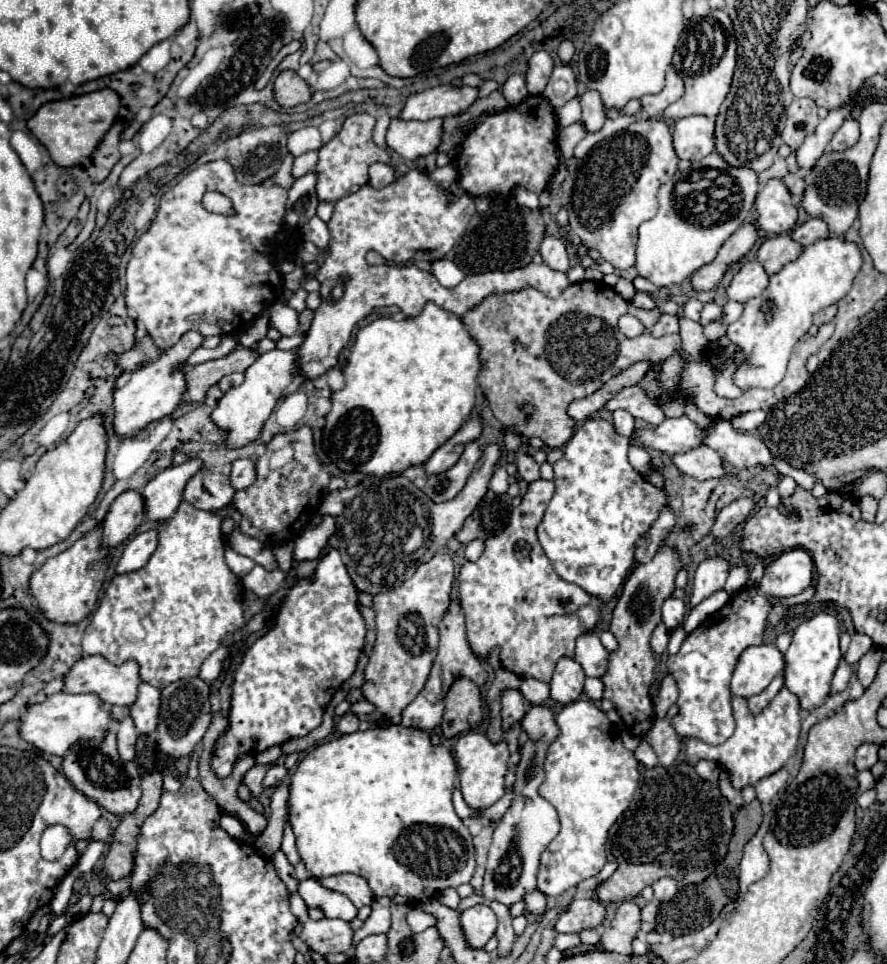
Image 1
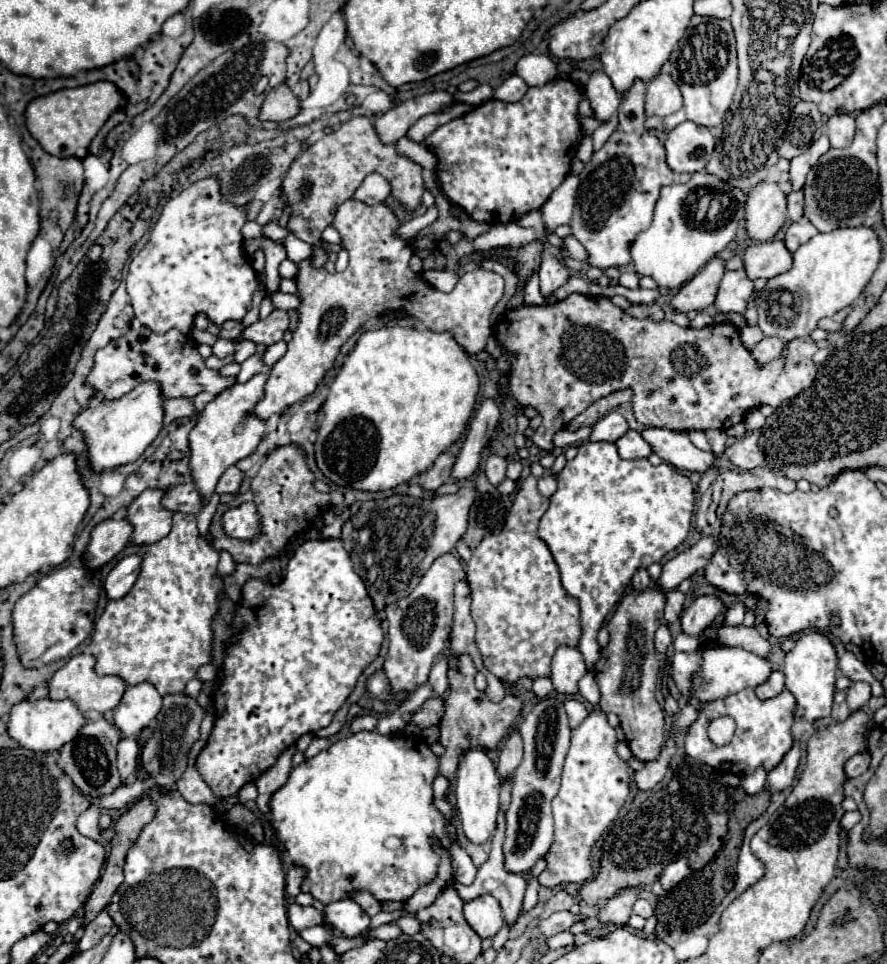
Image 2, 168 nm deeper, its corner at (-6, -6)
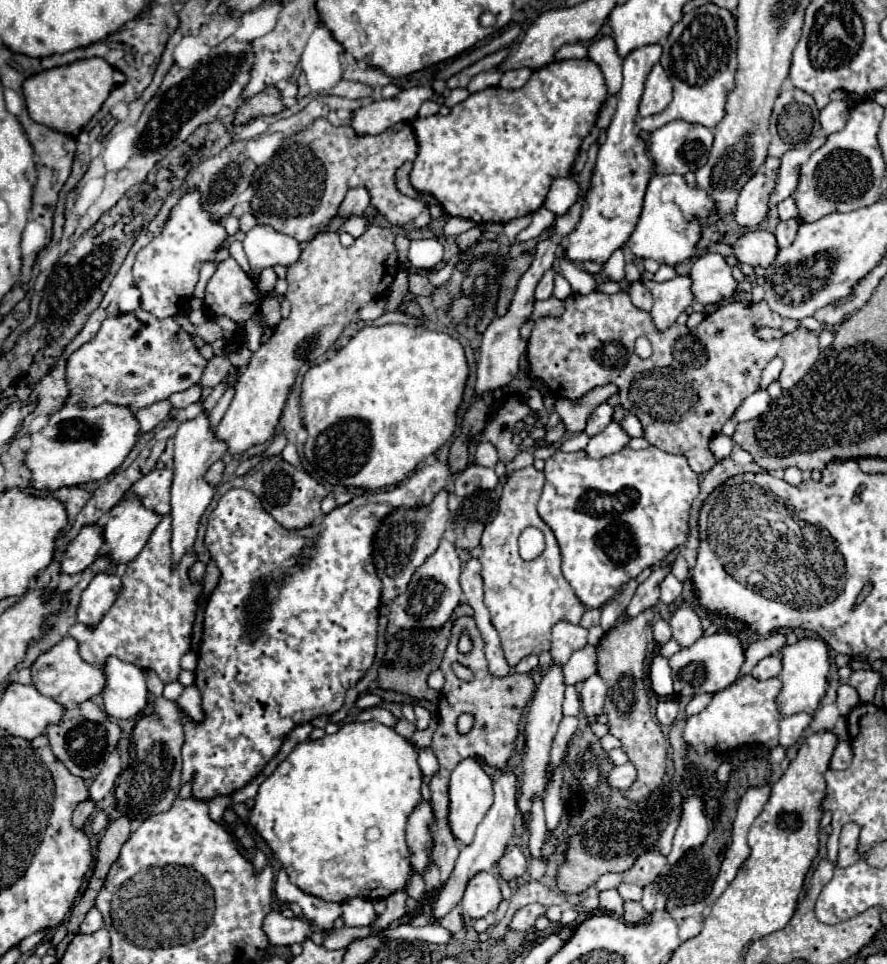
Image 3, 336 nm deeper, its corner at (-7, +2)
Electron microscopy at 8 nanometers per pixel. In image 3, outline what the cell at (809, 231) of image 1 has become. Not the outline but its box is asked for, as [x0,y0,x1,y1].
[775,218,799,248]

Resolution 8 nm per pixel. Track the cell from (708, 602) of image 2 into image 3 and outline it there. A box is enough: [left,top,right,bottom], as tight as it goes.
[669,608,703,648]

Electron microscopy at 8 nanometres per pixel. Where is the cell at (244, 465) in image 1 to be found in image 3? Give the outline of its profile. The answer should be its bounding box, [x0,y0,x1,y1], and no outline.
[205,460,225,486]

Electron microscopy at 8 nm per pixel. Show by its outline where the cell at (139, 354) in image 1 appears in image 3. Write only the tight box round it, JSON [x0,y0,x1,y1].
[65,308,205,412]

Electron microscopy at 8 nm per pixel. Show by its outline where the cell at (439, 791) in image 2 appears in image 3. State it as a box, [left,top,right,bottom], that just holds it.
[417,748,437,776]

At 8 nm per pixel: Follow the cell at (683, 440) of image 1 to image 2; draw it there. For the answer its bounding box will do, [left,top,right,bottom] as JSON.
[616,430,654,460]

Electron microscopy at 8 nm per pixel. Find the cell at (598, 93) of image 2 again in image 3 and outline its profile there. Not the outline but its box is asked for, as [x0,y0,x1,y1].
[587,36,623,94]

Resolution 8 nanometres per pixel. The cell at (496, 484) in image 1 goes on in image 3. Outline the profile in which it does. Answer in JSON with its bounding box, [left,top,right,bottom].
[475,442,499,468]

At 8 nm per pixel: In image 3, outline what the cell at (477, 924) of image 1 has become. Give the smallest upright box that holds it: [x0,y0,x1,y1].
[461,872,503,920]

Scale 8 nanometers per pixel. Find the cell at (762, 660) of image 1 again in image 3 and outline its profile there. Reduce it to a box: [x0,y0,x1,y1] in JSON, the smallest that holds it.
[669,632,745,696]

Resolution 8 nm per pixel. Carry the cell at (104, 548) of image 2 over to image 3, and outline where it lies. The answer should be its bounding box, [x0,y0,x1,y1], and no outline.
[61,526,103,574]

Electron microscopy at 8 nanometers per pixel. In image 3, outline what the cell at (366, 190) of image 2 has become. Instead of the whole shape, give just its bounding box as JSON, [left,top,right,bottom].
[339,188,369,218]

